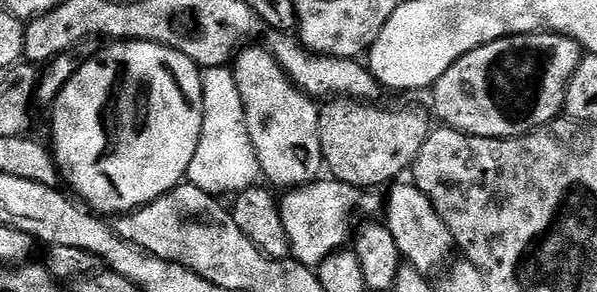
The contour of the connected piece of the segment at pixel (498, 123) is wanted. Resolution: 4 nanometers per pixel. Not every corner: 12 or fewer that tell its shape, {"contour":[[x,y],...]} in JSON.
{"contour":[[507,36],[433,85],[442,123],[508,140],[560,119],[576,40]]}

